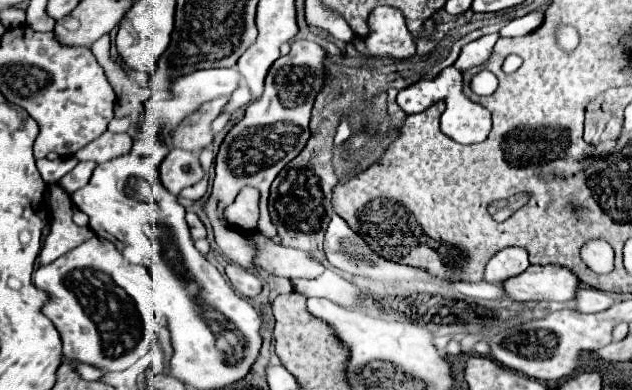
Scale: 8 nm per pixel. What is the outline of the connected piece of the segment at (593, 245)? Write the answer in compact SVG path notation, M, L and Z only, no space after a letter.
M597 238L585 242L580 250L583 262L597 274L607 274L613 270L613 248L609 242Z

